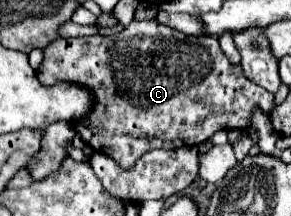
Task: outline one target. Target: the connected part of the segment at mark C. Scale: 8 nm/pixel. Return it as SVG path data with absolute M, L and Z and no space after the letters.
M132 21L116 35L90 37L60 37L44 47L44 61L38 69L38 79L50 85L58 79L86 85L94 93L94 113L74 123L82 141L98 153L110 155L122 169L130 169L144 153L152 149L178 149L184 145L200 145L220 129L244 129L250 125L252 107L258 105L270 113L274 95L250 81L242 65L232 65L218 45L216 37L196 37L180 33L168 25L150 21Z

